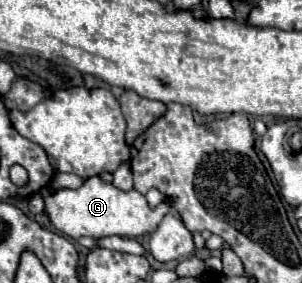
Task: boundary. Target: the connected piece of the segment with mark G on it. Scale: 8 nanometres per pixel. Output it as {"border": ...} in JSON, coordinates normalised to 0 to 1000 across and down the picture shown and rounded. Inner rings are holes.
{"border":[[[301,622],[275,636],[275,657],[228,671],[169,671],[169,664],[136,664],[129,686],[149,707],[149,756],[162,763],[169,792],[215,834],[228,841],[268,841],[268,834],[301,834],[301,841],[334,841],[334,834],[421,834],[421,841],[454,841],[487,820],[507,820],[520,792],[540,777],[553,749],[573,749],[573,728],[560,707],[533,714],[520,735],[493,735],[487,707],[474,686],[454,671],[407,678],[381,664],[374,650],[348,643],[334,622]]]}

